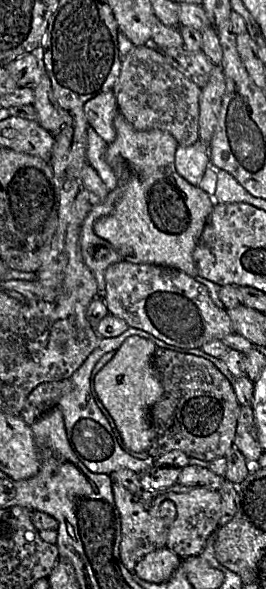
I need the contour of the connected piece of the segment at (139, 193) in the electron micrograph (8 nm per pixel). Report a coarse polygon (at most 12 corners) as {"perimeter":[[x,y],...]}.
{"perimeter":[[120,112],[117,185],[94,223],[124,261],[195,278],[215,201],[177,173],[179,144]]}

